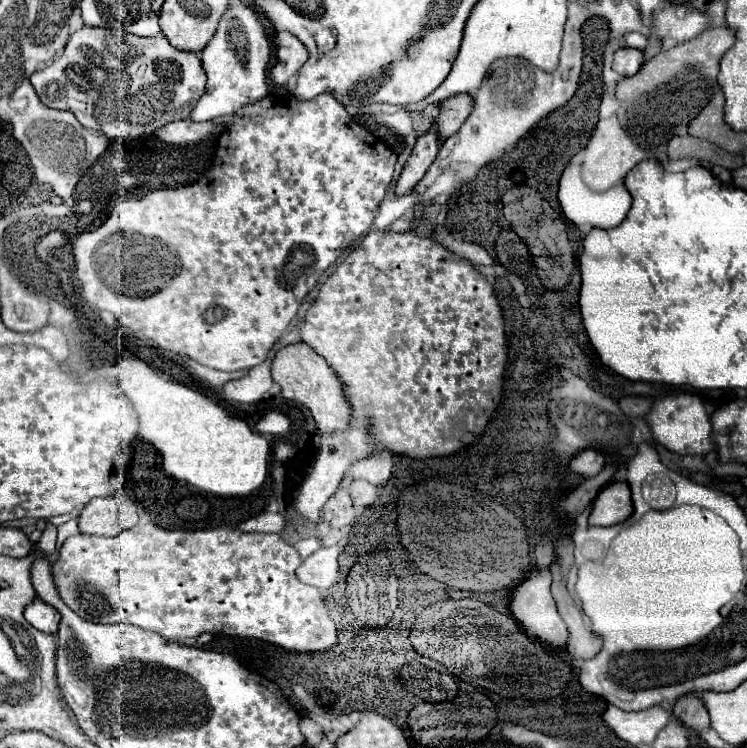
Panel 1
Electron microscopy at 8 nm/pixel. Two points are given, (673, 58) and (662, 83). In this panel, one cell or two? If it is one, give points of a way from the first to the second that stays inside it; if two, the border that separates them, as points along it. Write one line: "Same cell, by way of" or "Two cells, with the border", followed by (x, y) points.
Same cell, by way of (671, 71)

